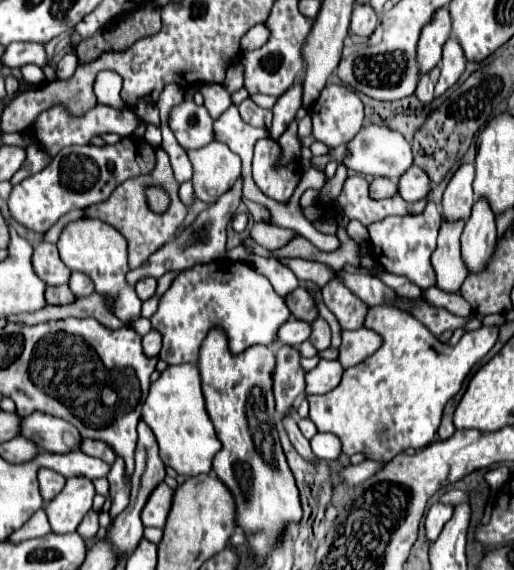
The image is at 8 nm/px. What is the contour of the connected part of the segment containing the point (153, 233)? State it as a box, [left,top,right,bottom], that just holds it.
[86,149,186,269]

